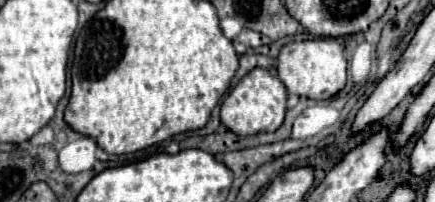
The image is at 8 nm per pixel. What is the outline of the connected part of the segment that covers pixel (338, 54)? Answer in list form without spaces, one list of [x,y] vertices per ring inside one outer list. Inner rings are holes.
[[[315,38],[303,42],[289,42],[277,56],[277,76],[285,84],[289,94],[307,96],[311,100],[333,98],[345,86],[347,62],[343,46],[335,38]]]

